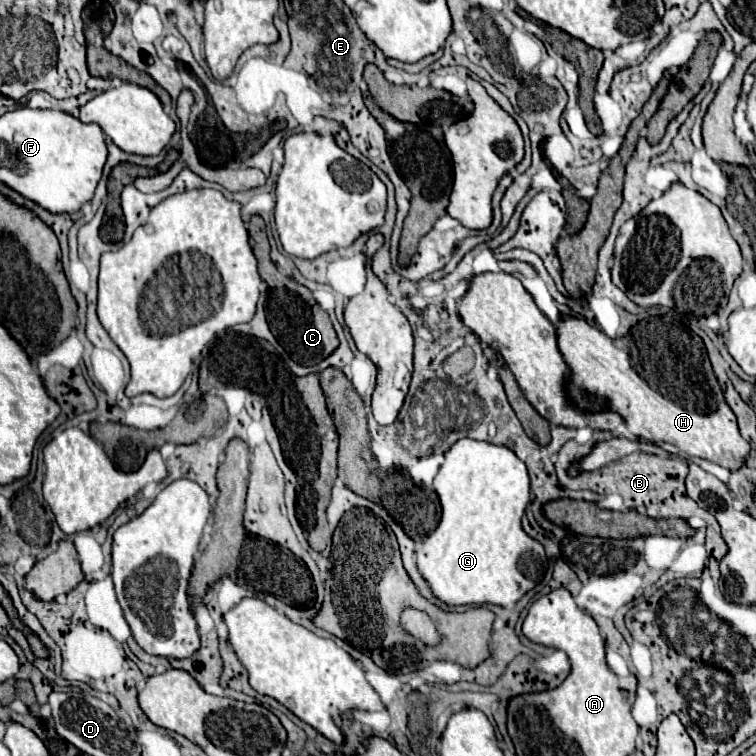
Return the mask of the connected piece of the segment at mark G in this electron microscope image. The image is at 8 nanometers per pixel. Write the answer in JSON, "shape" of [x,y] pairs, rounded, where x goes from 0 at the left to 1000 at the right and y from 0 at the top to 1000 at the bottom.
{"shape":[[[624,579],[606,582],[587,601],[587,614],[574,632],[574,651],[582,659],[582,690],[553,725],[550,746],[579,794],[593,802],[659,799],[675,804],[720,765],[725,746],[720,722],[701,712],[688,693],[701,659],[701,632],[693,611],[675,593]]]}

